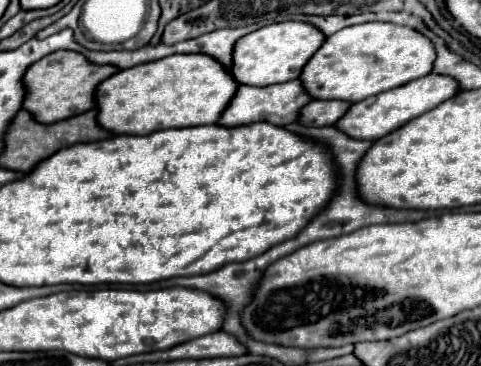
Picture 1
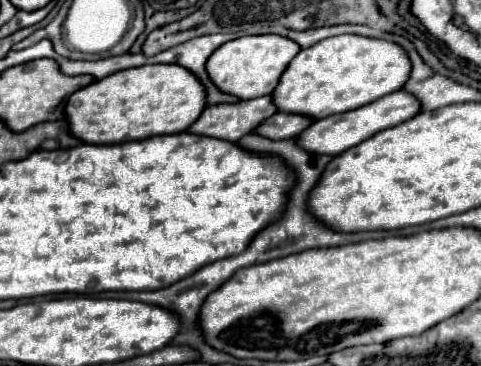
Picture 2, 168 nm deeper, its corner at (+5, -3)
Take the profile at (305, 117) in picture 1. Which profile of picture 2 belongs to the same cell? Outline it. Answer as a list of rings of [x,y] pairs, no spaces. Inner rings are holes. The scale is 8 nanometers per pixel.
[[[278,111],[276,115],[272,115],[270,119],[266,119],[256,131],[264,137],[270,139],[294,139],[298,137],[306,125],[314,123],[312,117],[306,115],[296,115],[296,113],[282,113]]]

